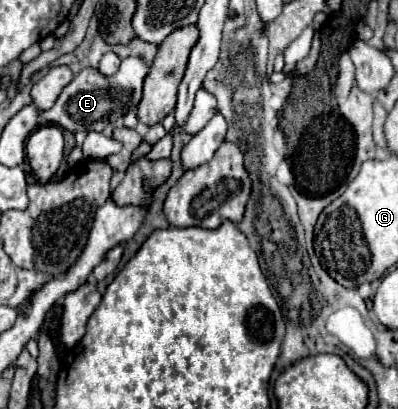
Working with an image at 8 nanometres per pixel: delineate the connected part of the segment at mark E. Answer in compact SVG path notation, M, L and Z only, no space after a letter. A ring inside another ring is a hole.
M125 58L121 68L113 76L103 76L95 68L81 70L61 92L53 108L45 110L43 116L47 122L57 124L69 132L103 132L105 126L123 118L133 106L141 102L141 88L143 80L149 74L149 62L143 58Z

